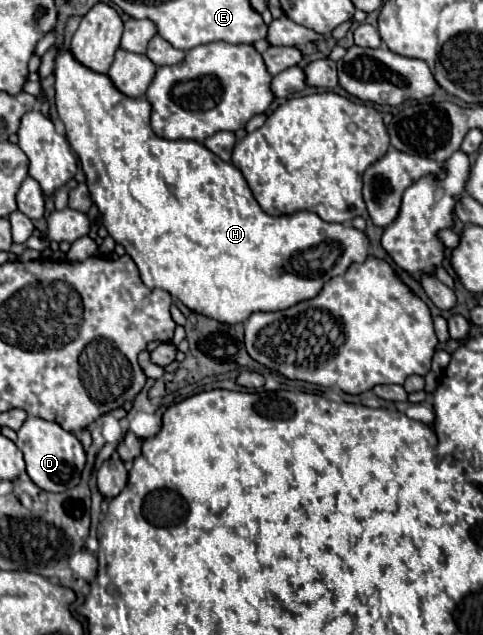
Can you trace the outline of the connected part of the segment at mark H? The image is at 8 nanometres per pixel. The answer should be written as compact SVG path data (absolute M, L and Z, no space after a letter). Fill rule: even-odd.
M59 48L55 54L55 106L65 124L69 146L79 156L101 224L133 258L145 286L167 290L189 310L227 324L245 322L253 312L285 310L317 296L325 282L345 274L353 262L363 262L369 254L367 236L351 224L327 224L307 210L283 216L265 214L243 174L231 162L223 162L201 142L159 138L151 128L151 104L145 96L125 96L107 74L83 66L65 48ZM329 242L335 248L321 254L321 246ZM317 248L321 254L319 262L291 260Z

